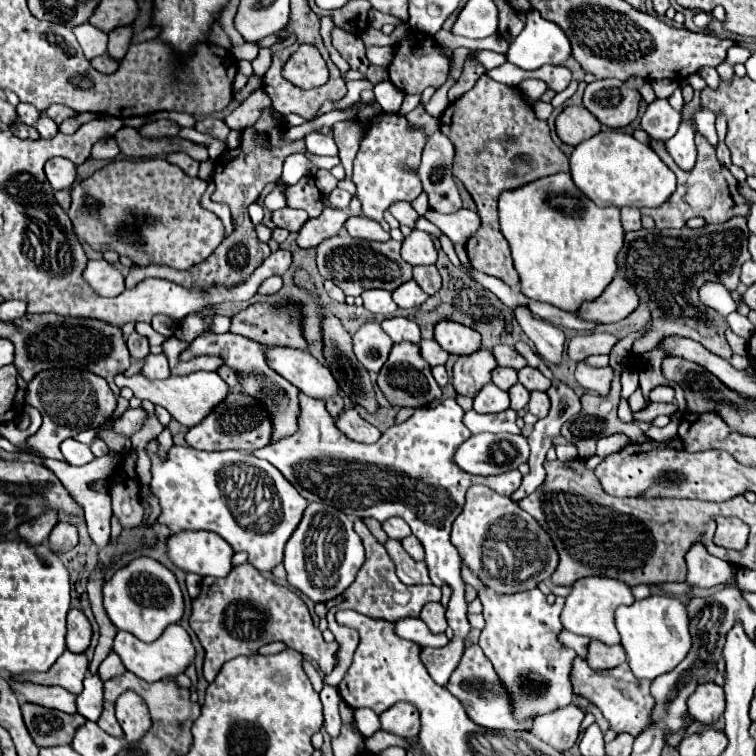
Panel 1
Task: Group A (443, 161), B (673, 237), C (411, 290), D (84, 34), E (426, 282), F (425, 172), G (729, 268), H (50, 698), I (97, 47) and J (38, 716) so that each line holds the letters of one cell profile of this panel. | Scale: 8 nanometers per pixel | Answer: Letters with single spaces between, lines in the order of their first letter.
A F
B G
C
D I
E
H
J

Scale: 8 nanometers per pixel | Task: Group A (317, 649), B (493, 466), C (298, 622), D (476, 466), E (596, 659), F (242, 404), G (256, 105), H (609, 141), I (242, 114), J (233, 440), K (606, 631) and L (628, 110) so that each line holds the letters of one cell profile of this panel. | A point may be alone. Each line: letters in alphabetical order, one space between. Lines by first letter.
A C
B D
E
F J
G I
H
K
L

